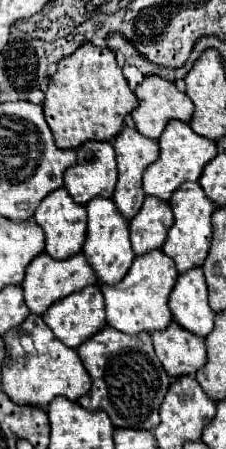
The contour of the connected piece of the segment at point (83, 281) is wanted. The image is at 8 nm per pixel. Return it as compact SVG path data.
M43 253L27 265L21 289L23 289L23 299L25 299L25 305L29 307L29 311L33 315L41 317L55 301L59 301L75 291L81 291L83 287L93 285L93 283L97 283L97 279L95 279L91 267L85 263L85 255L77 255L73 259L65 259L65 263L57 263L55 259L49 259L49 255Z

